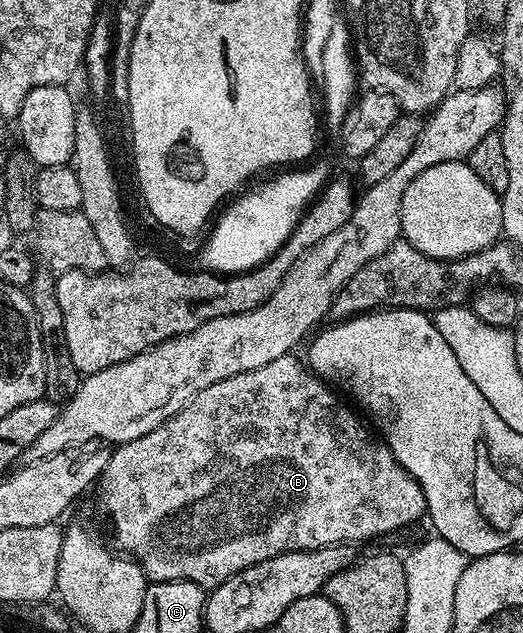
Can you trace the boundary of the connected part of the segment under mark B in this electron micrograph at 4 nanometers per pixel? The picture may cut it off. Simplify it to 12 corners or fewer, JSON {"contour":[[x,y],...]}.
{"contour":[[300,358],[221,379],[97,482],[148,582],[210,591],[426,514]]}

